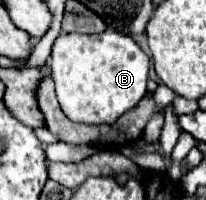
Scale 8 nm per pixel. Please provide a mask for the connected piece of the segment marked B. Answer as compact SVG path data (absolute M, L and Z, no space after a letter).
M106 29L98 35L60 33L52 47L50 67L66 117L76 123L114 123L144 97L150 59L130 35Z

